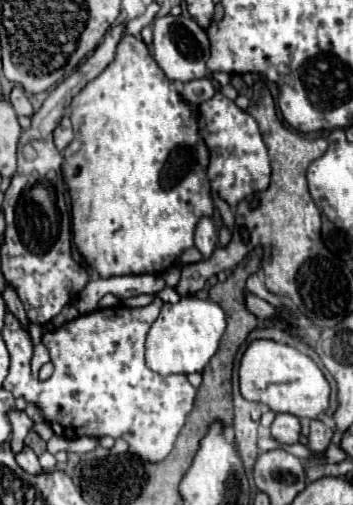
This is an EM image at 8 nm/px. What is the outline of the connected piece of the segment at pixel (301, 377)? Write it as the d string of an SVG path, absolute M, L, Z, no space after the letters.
M253 340L239 368L241 394L247 400L267 404L273 412L289 412L299 418L317 418L329 406L329 384L319 366L293 346L273 340Z

